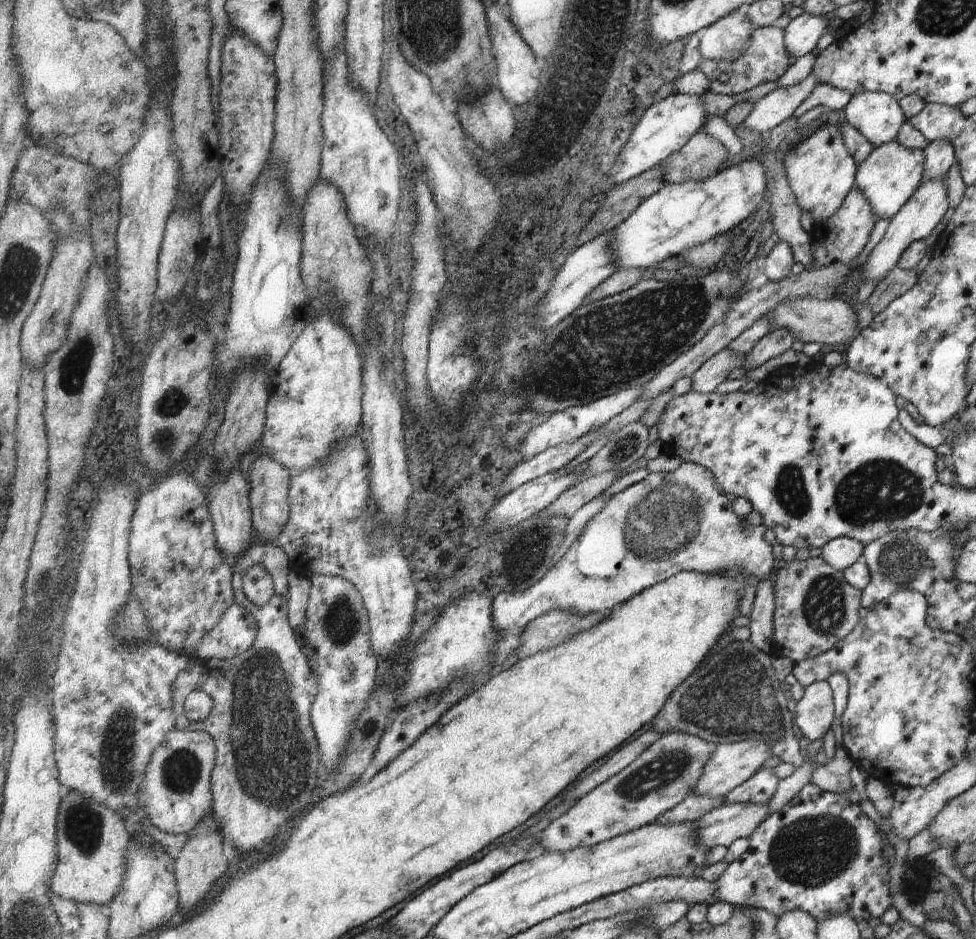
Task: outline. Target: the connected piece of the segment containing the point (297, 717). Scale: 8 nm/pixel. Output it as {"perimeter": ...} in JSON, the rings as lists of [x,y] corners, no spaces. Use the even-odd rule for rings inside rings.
{"perimeter":[[[253,540],[251,546],[239,556],[237,566],[232,567],[232,586],[236,603],[247,608],[259,624],[255,644],[245,654],[232,659],[202,660],[201,664],[195,664],[191,670],[179,674],[177,682],[173,684],[173,710],[177,716],[177,729],[181,732],[207,732],[216,742],[217,758],[212,772],[213,818],[219,824],[225,844],[229,849],[237,850],[239,854],[251,853],[255,848],[263,849],[265,843],[274,843],[273,836],[277,834],[283,822],[287,822],[299,812],[309,810],[307,806],[315,788],[317,768],[321,768],[322,752],[310,716],[319,694],[317,676],[300,642],[297,642],[297,635],[289,622],[291,566],[288,554],[277,546],[276,542],[263,544],[263,540]],[[257,564],[261,564],[271,574],[275,583],[275,594],[265,606],[257,606],[251,602],[243,590],[243,580],[247,572]],[[197,689],[209,694],[215,703],[209,718],[200,722],[189,720],[185,714],[185,702],[189,694],[193,694]]]}

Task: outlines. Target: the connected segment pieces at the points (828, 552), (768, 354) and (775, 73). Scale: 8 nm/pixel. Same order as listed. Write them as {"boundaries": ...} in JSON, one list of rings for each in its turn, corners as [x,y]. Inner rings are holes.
{"boundaries":[[[[835,537],[821,547],[820,557],[835,570],[844,571],[859,561],[863,544],[853,538]]],[[[775,328],[775,330],[769,331],[745,355],[743,372],[747,372],[758,365],[760,366],[769,358],[775,358],[785,350],[789,350],[793,341],[793,336],[785,328]]],[[[754,27],[749,36],[749,48],[732,61],[703,59],[697,70],[709,80],[713,94],[739,94],[769,80],[777,78],[789,68],[792,59],[783,46],[783,29],[777,27]]]]}

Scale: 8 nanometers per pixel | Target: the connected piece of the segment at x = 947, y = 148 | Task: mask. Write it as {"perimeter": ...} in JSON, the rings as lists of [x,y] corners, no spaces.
{"perimeter":[[[933,140],[928,142],[922,152],[924,154],[922,176],[929,180],[945,178],[949,166],[954,162],[951,144],[945,140]]]}

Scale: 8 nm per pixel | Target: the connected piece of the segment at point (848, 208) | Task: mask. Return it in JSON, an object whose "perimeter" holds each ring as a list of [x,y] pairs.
{"perimeter":[[[852,187],[845,195],[841,206],[823,222],[814,224],[809,235],[809,252],[811,252],[811,269],[826,267],[831,263],[841,263],[845,266],[851,265],[851,260],[857,258],[857,254],[863,250],[869,234],[875,226],[879,218],[871,212],[867,200],[863,198],[863,194]]]}

